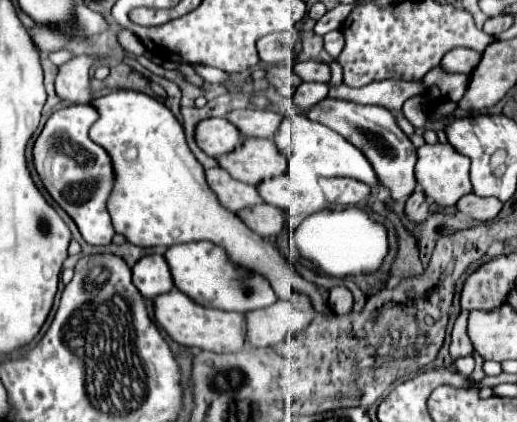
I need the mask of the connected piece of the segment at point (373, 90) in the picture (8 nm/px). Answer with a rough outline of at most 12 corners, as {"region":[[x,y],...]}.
{"region":[[376,81],[352,89],[330,85],[330,97],[400,111],[428,88],[421,81]]}

